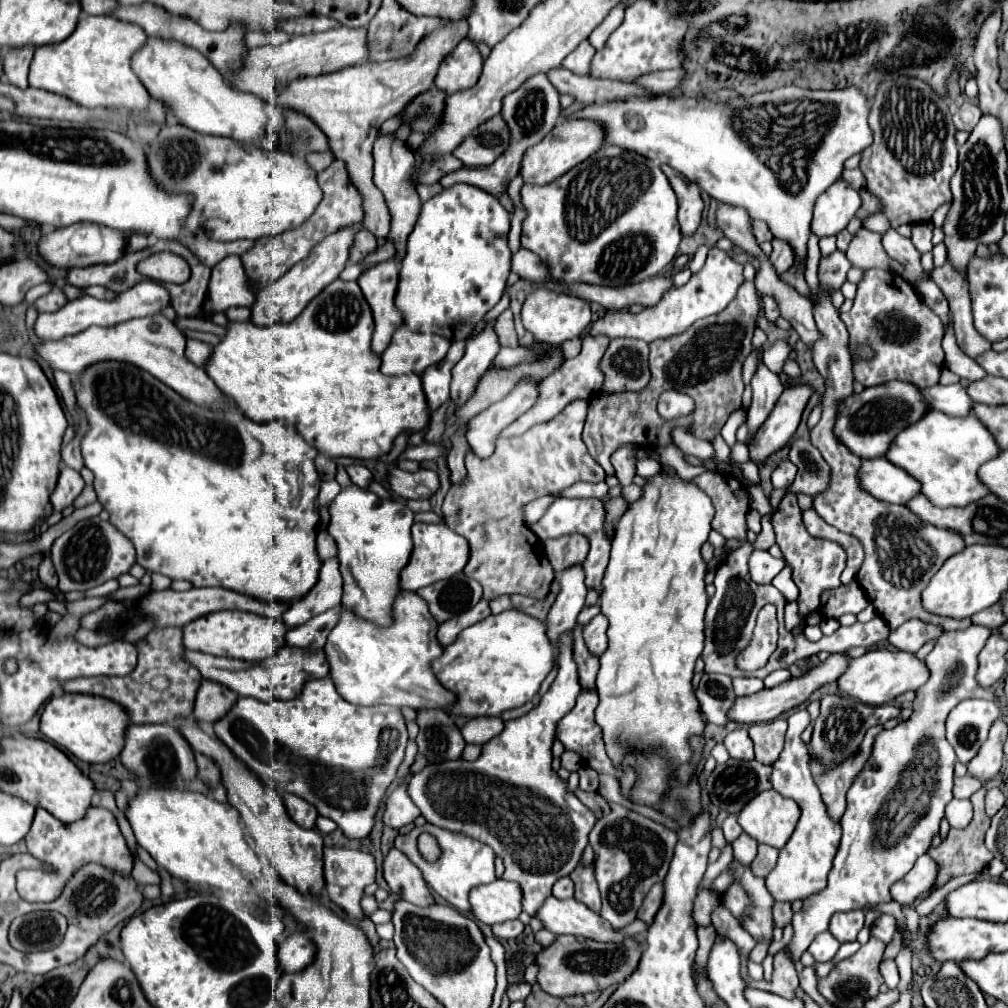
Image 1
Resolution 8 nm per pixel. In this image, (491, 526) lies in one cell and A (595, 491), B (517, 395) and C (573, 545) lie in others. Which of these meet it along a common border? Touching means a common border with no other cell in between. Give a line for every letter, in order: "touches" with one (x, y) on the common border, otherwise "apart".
A: touches (578, 482)
B: touches (486, 457)
C: touches (547, 557)

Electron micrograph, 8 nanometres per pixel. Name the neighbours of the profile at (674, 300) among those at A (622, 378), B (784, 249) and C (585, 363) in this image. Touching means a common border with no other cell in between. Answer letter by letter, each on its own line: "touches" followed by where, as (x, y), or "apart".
A: touches (630, 337)
B: apart
C: touches (598, 336)

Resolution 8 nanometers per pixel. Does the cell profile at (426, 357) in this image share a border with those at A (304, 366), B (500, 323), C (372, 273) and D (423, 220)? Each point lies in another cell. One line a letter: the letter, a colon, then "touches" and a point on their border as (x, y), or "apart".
A: touches (394, 375)
B: apart
C: touches (391, 338)
D: touches (426, 334)

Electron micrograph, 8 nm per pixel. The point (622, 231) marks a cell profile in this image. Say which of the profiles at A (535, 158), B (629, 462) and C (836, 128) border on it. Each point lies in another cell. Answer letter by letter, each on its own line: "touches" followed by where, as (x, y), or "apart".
A: touches (566, 171)
B: apart
C: touches (634, 151)

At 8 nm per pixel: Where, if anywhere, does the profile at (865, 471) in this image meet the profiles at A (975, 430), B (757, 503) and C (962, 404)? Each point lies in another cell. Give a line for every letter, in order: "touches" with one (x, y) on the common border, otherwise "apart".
A: touches (903, 471)
B: apart
C: apart

